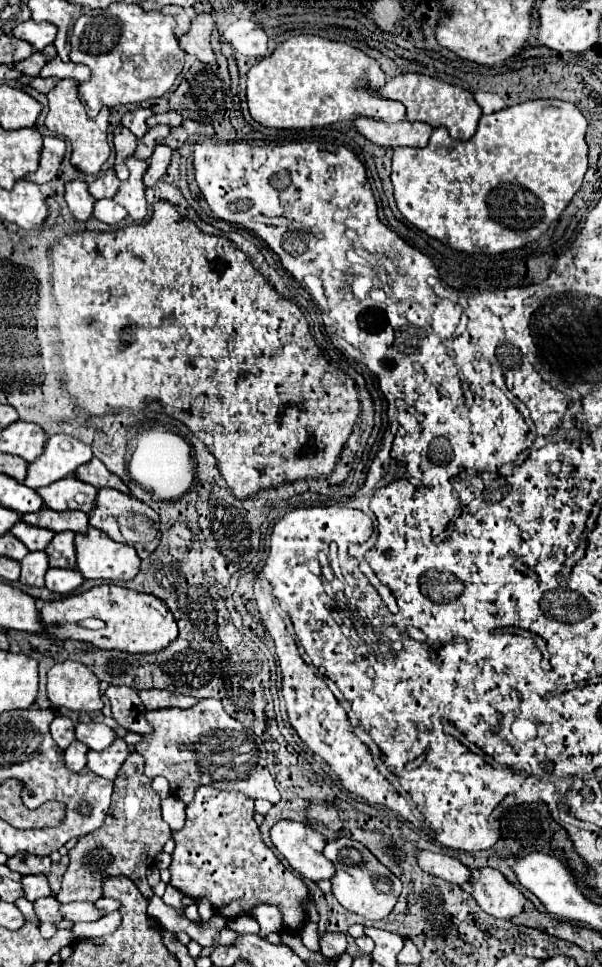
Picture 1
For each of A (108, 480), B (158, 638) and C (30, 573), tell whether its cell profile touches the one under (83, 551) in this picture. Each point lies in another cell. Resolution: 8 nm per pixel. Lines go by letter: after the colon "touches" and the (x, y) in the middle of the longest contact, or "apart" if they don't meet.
A: apart
B: touches (112, 583)
C: apart

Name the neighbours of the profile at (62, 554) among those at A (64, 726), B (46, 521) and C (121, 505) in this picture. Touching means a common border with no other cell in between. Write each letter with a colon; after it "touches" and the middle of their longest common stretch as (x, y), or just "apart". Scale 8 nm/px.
A: apart
B: touches (66, 530)
C: apart

